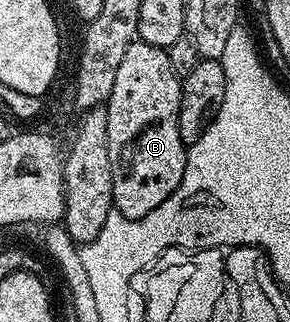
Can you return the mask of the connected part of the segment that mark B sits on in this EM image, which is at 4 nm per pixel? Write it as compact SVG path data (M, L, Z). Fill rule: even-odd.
M141 40L130 42L128 52L124 52L124 60L120 60L120 68L116 68L116 80L112 83L110 97L104 103L108 120L108 160L112 164L114 210L124 218L143 218L152 212L152 208L160 208L160 204L164 204L164 200L176 192L180 176L184 176L188 146L182 141L178 127L181 95L182 79L172 68L172 60L168 60L165 49Z

